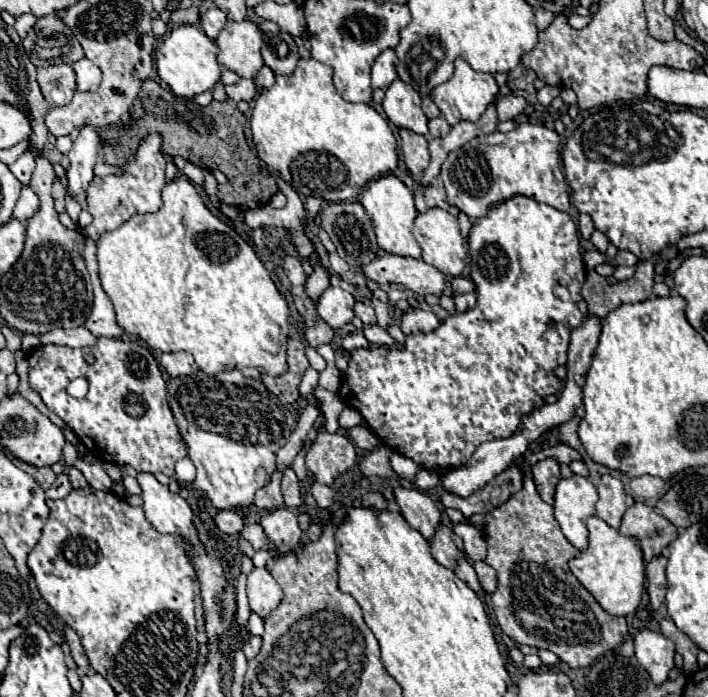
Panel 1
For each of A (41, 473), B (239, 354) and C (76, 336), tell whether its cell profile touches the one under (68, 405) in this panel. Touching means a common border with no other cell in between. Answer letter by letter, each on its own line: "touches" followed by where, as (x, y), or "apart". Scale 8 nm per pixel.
A: apart
B: touches (138, 339)
C: touches (71, 346)

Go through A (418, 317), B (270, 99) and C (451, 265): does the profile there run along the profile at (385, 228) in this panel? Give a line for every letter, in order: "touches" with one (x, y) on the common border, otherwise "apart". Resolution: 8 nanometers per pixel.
A: apart
B: touches (374, 178)
C: touches (415, 237)

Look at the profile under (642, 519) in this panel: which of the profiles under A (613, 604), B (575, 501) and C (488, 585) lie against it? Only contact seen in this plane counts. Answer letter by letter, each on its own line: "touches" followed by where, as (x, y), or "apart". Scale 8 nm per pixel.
A: touches (635, 542)
B: apart
C: apart

